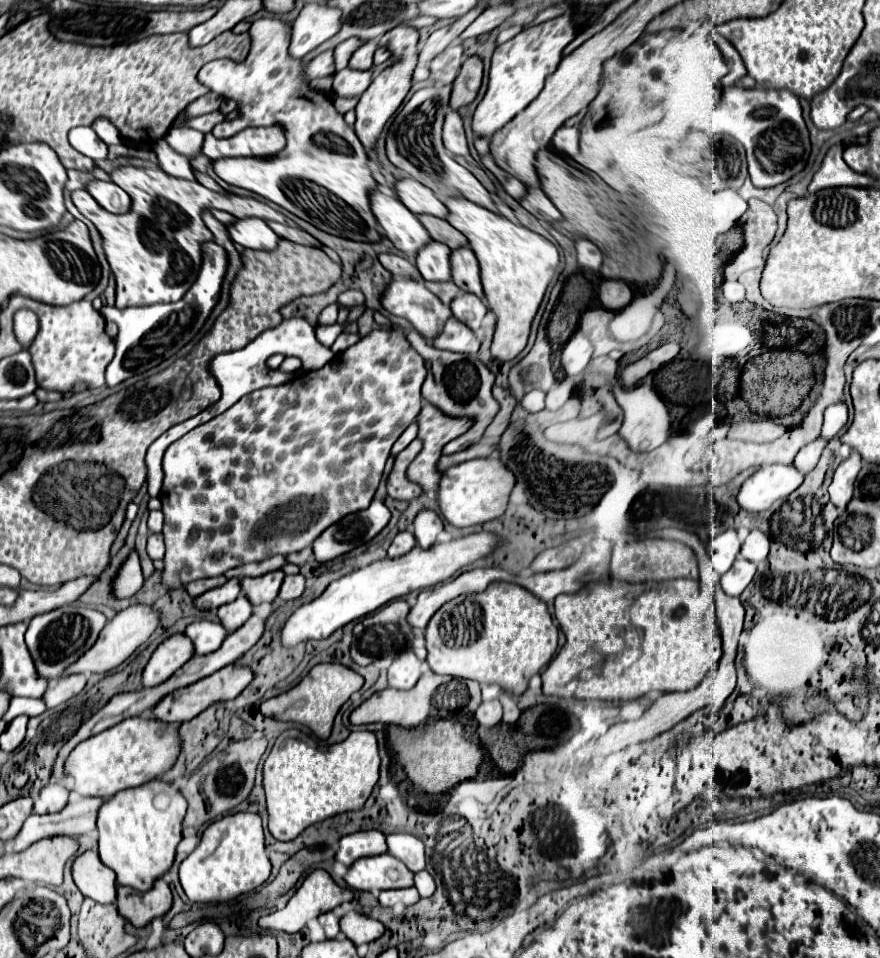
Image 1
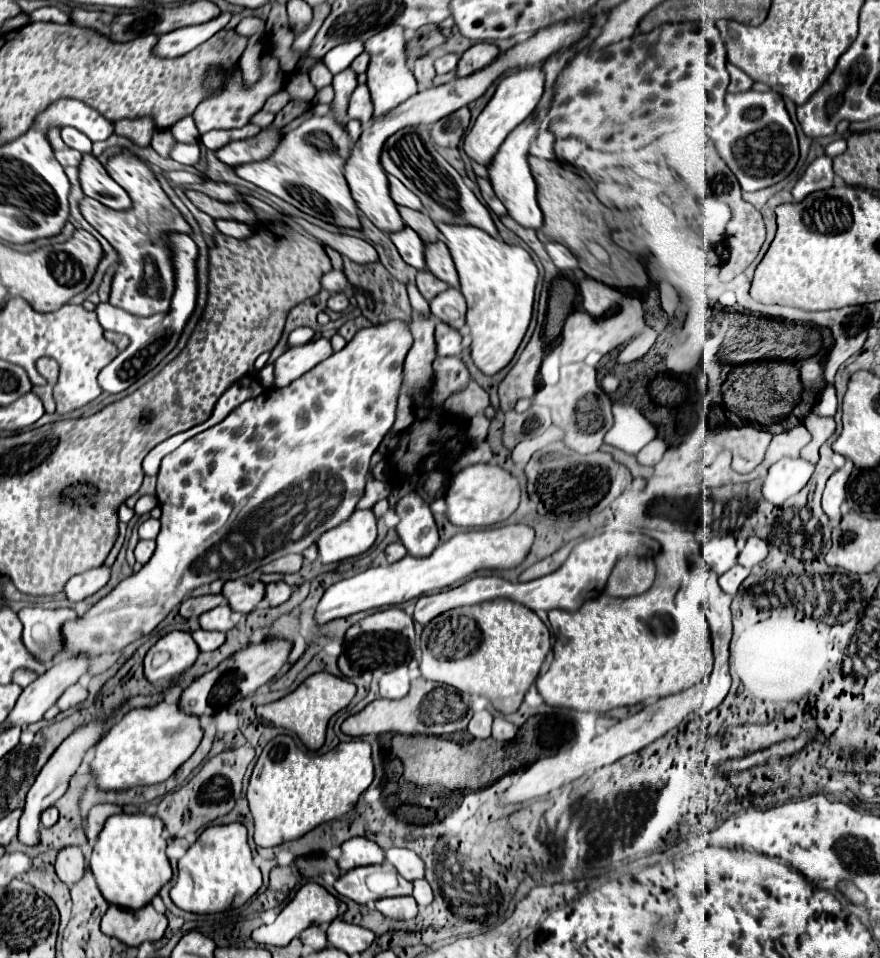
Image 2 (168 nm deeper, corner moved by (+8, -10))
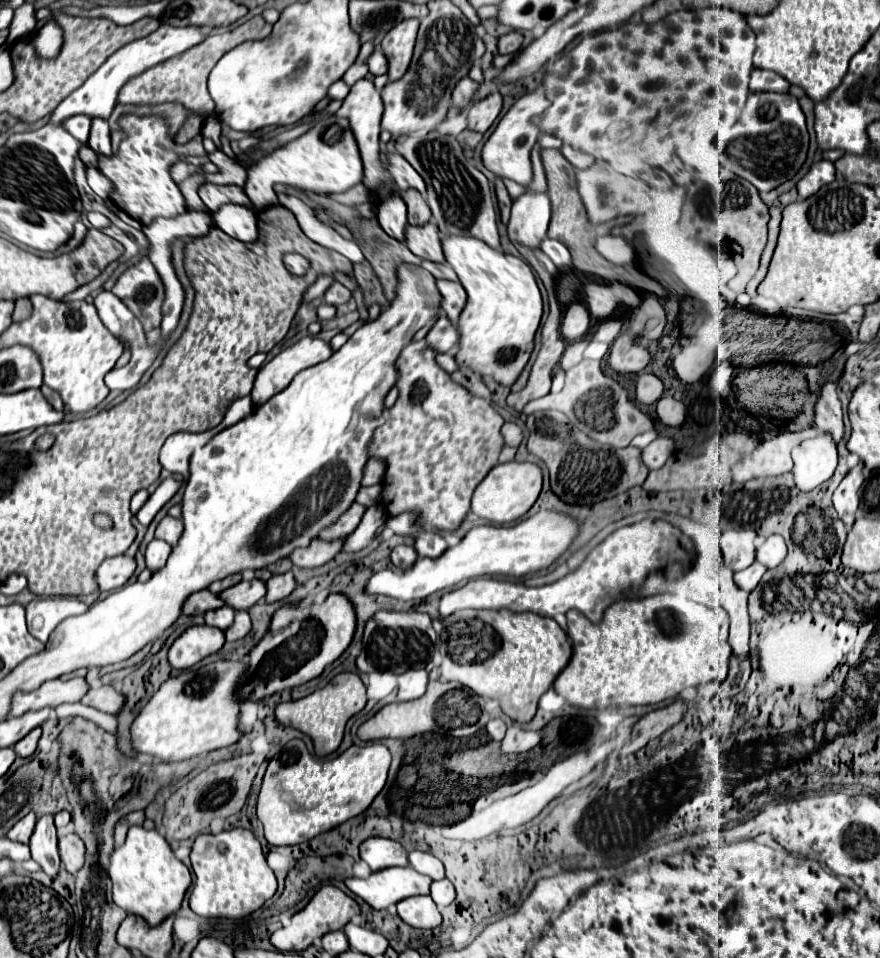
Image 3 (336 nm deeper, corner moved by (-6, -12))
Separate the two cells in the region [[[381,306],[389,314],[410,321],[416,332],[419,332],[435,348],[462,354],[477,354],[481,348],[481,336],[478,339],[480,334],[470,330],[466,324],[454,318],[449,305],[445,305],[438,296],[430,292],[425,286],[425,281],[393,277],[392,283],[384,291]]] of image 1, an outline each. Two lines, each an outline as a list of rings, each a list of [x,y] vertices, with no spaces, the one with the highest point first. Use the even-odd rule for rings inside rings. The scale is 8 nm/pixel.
[[[393,277],[392,283],[384,291],[381,306],[389,314],[410,321],[416,332],[419,332],[429,343],[432,343],[432,340],[441,333],[441,329],[446,325],[446,321],[453,316],[449,305],[445,305],[438,296],[430,292],[428,287],[425,286],[425,281],[407,278]]]
[[[452,316],[446,321],[446,325],[441,329],[434,340],[432,346],[440,350],[462,354],[477,354],[481,348],[482,338],[478,339],[478,332],[470,330],[466,324],[460,322]]]

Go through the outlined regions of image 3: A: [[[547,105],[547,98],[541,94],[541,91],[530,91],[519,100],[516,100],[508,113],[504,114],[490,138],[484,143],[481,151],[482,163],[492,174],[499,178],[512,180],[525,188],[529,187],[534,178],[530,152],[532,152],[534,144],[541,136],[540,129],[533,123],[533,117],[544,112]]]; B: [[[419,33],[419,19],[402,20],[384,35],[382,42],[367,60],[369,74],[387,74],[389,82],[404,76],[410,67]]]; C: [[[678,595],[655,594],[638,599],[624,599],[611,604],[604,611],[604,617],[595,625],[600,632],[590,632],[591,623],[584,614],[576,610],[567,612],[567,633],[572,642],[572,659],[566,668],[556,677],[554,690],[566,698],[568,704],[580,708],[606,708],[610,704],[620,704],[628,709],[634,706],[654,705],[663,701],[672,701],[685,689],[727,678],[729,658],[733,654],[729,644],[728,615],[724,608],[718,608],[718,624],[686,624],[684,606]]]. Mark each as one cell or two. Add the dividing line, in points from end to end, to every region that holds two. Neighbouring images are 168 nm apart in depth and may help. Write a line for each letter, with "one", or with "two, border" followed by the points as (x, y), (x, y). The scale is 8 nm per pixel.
A: one
B: two, border (380, 46), (387, 60), (387, 73)
C: one

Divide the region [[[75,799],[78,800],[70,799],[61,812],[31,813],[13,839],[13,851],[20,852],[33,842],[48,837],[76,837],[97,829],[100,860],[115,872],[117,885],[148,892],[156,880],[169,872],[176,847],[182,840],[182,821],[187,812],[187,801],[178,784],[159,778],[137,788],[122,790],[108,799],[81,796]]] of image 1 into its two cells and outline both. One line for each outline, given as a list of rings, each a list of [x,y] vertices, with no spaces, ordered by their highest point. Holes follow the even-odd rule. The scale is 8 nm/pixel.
[[[154,779],[147,784],[105,799],[97,816],[100,860],[115,872],[117,885],[148,892],[154,882],[169,872],[176,847],[182,840],[182,821],[187,801],[176,783]]]
[[[81,797],[70,799],[61,812],[39,815],[35,812],[25,820],[17,836],[14,837],[14,852],[28,848],[41,839],[56,836],[82,836],[97,829],[97,816],[105,799]]]

